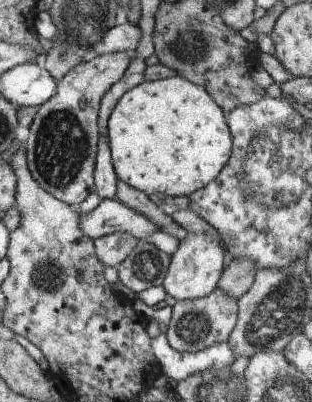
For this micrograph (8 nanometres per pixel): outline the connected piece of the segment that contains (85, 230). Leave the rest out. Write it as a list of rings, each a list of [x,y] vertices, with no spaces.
[[[118,199],[102,200],[94,210],[80,213],[79,218],[82,233],[92,241],[117,233],[132,234],[141,240],[160,230],[152,220],[126,207]]]

